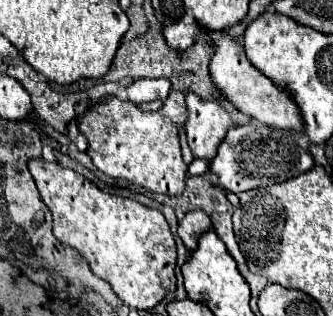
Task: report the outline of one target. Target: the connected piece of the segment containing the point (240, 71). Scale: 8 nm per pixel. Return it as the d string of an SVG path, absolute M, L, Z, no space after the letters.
M205 32L209 42L213 44L213 56L209 62L211 80L221 90L221 94L243 114L255 118L261 124L273 126L273 128L285 128L285 130L303 130L303 120L299 118L299 110L293 102L293 98L279 90L267 76L263 76L245 56L243 44L235 38L231 38L225 32Z

